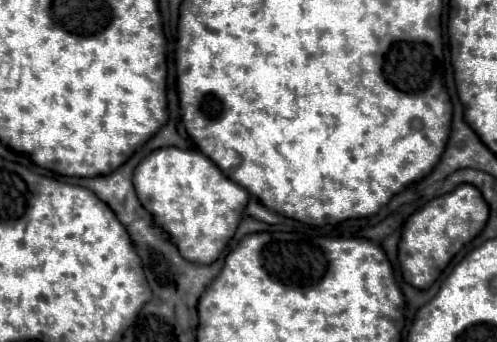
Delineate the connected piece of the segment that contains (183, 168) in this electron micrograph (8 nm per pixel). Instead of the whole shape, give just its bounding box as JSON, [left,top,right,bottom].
[134,148,248,264]

